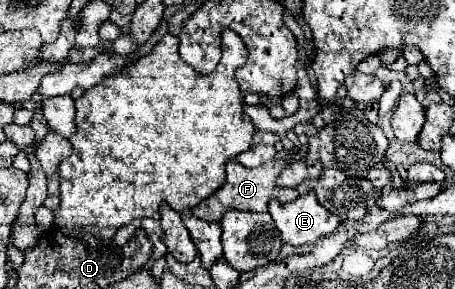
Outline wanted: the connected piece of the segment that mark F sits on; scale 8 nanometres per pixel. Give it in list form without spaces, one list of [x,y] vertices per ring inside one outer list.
[[[230,160],[226,164],[226,184],[218,188],[210,198],[202,200],[198,206],[194,206],[190,212],[196,218],[208,220],[208,222],[218,222],[224,212],[236,208],[236,210],[248,210],[248,212],[264,212],[268,208],[268,200],[272,198],[272,192],[276,188],[276,178],[286,166],[284,160],[270,160],[258,168],[246,168],[238,164],[236,160]]]

